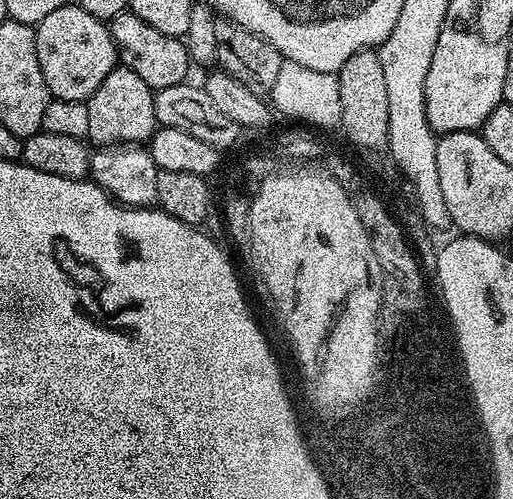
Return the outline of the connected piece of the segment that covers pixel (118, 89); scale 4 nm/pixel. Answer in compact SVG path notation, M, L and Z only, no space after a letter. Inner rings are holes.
M115 66L104 84L96 88L92 97L86 99L88 108L88 132L86 138L98 148L117 148L123 144L142 144L149 140L156 129L154 120L154 91L128 67Z

